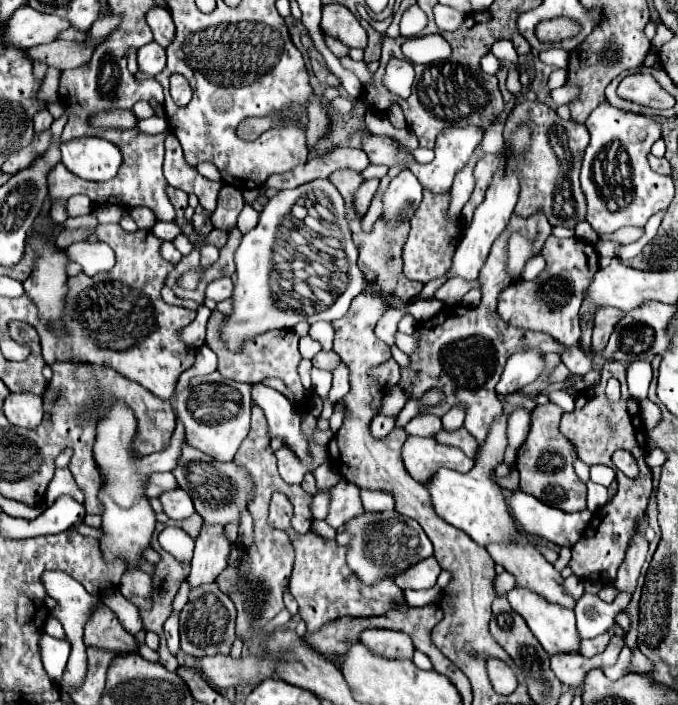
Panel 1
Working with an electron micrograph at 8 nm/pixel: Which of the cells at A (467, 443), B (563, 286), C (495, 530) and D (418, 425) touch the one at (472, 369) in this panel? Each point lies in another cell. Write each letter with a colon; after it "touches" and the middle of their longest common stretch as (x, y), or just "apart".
A: touches (472, 436)
B: touches (522, 329)
C: touches (489, 431)
D: touches (432, 413)

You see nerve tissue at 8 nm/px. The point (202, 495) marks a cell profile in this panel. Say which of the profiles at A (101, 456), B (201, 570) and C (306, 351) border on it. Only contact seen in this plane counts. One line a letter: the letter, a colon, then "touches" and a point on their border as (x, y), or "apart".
A: touches (179, 457)
B: touches (213, 523)
C: apart

